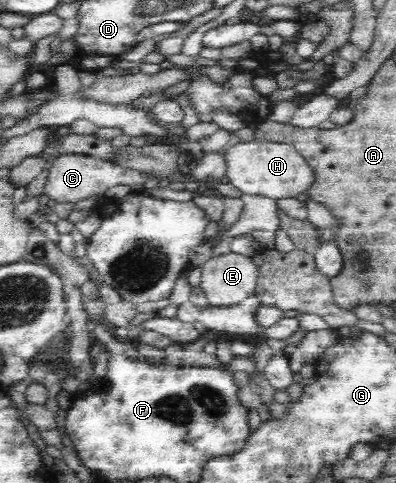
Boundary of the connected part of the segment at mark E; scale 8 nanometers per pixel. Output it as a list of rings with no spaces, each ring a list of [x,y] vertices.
[[[229,252],[201,265],[199,287],[212,307],[230,308],[255,295],[258,268],[250,257]]]

